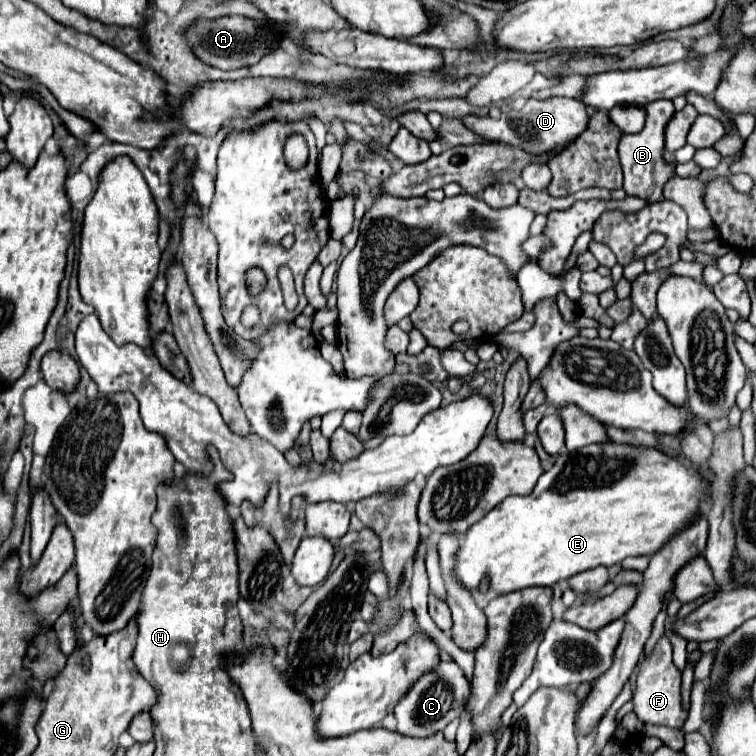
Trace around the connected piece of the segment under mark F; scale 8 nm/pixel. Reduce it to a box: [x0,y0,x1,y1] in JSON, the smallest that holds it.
[633,635,687,729]

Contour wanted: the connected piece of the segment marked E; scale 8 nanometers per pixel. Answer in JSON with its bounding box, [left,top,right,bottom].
[453,443,709,595]

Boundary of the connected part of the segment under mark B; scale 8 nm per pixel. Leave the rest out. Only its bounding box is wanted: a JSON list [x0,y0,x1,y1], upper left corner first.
[619,99,675,203]

